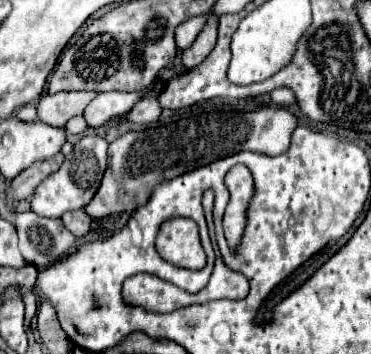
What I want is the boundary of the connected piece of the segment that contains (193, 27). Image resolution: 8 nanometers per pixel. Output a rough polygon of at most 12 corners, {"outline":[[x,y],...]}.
{"outline":[[194,16],[176,28],[176,46],[188,48],[206,24]]}

